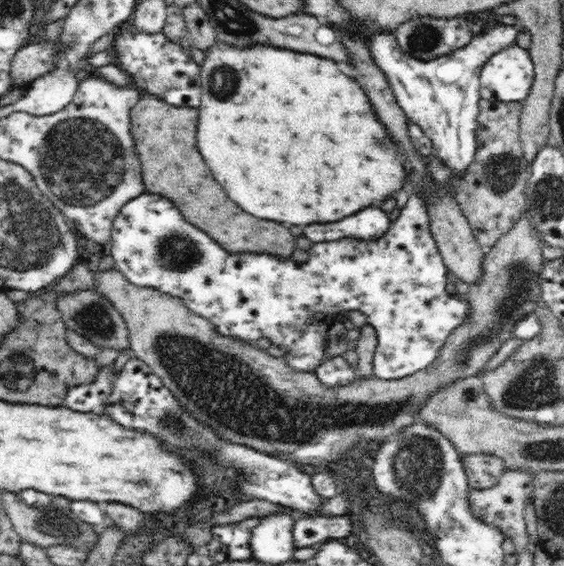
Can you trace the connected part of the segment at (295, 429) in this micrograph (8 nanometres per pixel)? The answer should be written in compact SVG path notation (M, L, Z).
M522 215L517 220L516 226L512 227L494 244L494 246L487 249L483 258L481 267L481 276L476 283L470 285L469 293L464 297L469 301L470 316L465 320L457 330L454 330L449 338L446 340L444 347L438 352L438 358L432 362L431 366L428 366L425 370L412 374L411 377L405 377L395 381L385 381L380 378L376 378L373 375L368 378L360 378L359 376L355 381L348 382L347 385L340 385L338 388L326 388L322 385L320 378L317 378L315 373L296 373L289 367L289 363L284 361L282 357L272 356L266 350L262 348L256 348L254 344L245 342L244 340L232 336L225 336L220 334L213 325L206 318L200 317L198 314L192 313L188 307L184 305L181 298L173 297L172 295L161 293L156 289L149 289L148 287L141 287L133 285L120 271L116 268L110 269L104 274L94 274L94 284L98 282L98 290L102 292L102 295L108 296L108 300L112 302L112 305L118 312L121 313L123 320L127 326L127 330L130 330L129 342L130 349L132 349L133 356L145 362L154 375L159 376L160 381L164 387L171 391L174 398L180 403L180 406L184 409L184 412L192 414L192 418L200 418L200 422L204 422L206 426L212 426L212 430L216 430L216 434L220 434L220 438L228 438L228 442L240 442L240 446L250 446L254 450L260 450L260 452L270 452L270 454L278 454L278 456L286 456L290 460L296 460L296 462L304 462L304 464L336 464L340 462L342 454L354 446L358 440L386 440L390 438L392 433L399 432L403 429L403 426L411 425L411 422L422 421L419 420L418 410L419 406L427 400L428 397L432 396L436 391L444 388L446 385L451 385L452 382L459 381L460 378L468 378L468 376L474 376L481 374L486 370L487 360L500 349L500 346L504 342L512 338L512 330L515 329L516 322L520 318L524 318L528 315L532 315L536 310L536 305L541 300L541 292L539 287L539 270L543 268L543 253L542 246L543 242L540 239L539 231L531 224L528 216Z

